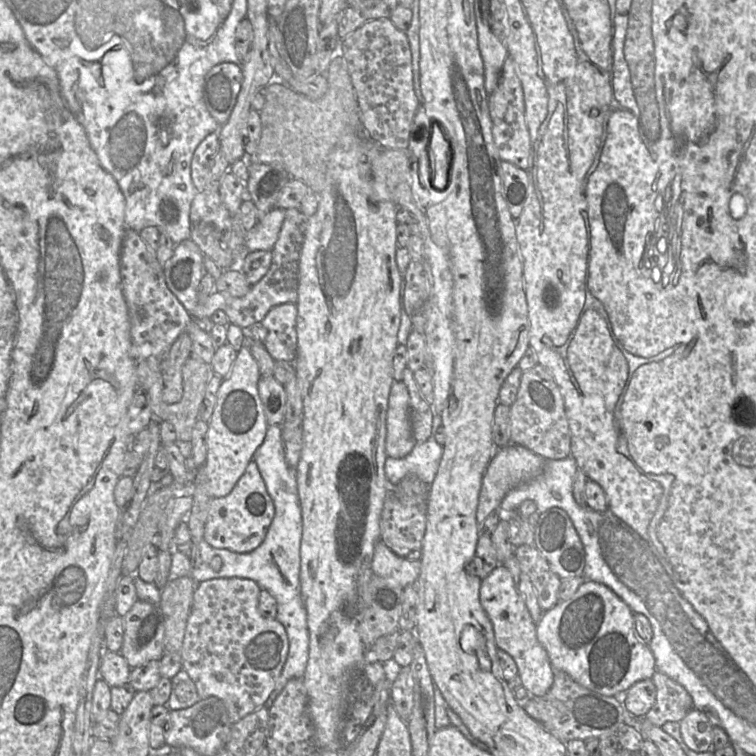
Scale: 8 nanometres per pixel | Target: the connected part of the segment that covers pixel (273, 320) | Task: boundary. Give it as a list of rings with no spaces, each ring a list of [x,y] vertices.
[[[280,304],[260,322],[268,330],[263,344],[275,361],[294,362],[298,345],[296,319],[295,304]]]

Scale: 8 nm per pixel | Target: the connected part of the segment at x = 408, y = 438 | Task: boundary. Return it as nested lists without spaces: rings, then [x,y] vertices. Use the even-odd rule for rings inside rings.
[[[402,381],[391,386],[386,415],[386,454],[392,458],[403,458],[414,448],[417,440],[413,436],[409,391]]]

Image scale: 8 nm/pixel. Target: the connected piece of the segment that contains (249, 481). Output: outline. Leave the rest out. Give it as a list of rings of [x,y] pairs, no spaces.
[[[250,461],[244,474],[226,496],[211,498],[204,524],[204,540],[214,548],[235,553],[249,553],[265,539],[275,515],[275,506],[255,461]]]

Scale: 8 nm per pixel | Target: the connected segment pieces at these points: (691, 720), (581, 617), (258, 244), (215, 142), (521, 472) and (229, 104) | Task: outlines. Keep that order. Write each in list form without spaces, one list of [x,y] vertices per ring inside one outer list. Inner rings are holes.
[[[692,709],[679,725],[681,736],[691,750],[697,753],[711,750],[714,726],[704,712]]]
[[[585,580],[577,591],[567,600],[559,601],[553,608],[543,612],[537,622],[536,635],[539,643],[545,648],[554,670],[562,670],[567,673],[575,682],[581,686],[595,691],[604,696],[615,696],[618,693],[626,692],[633,684],[645,679],[651,679],[656,672],[655,658],[649,646],[641,641],[634,628],[634,617],[631,608],[613,590],[604,584]]]
[[[274,207],[265,217],[246,233],[246,252],[257,250],[272,251],[283,221],[285,218],[285,210]]]
[[[218,132],[206,136],[197,146],[191,161],[191,178],[199,192],[210,184],[215,157],[220,150]]]
[[[511,444],[495,449],[482,479],[476,512],[477,523],[482,525],[491,512],[499,509],[502,499],[510,490],[541,475],[545,462],[543,457],[524,446]]]
[[[221,63],[205,76],[203,96],[206,107],[219,125],[225,124],[241,90],[243,73],[240,65]]]

